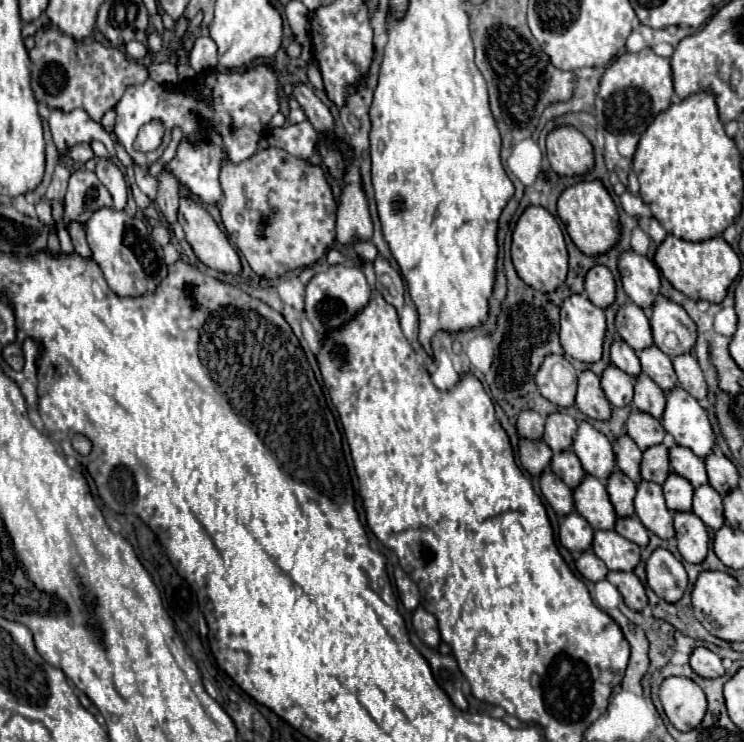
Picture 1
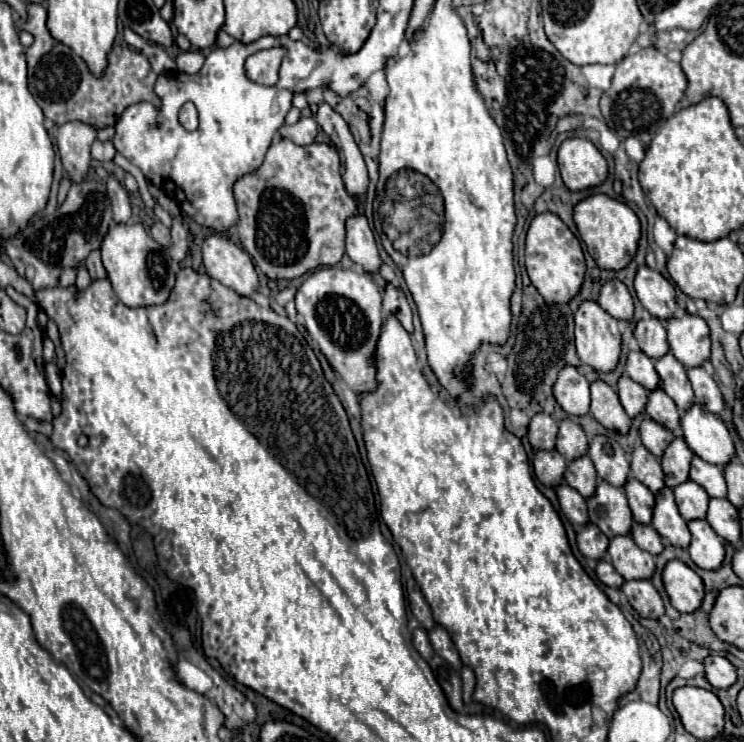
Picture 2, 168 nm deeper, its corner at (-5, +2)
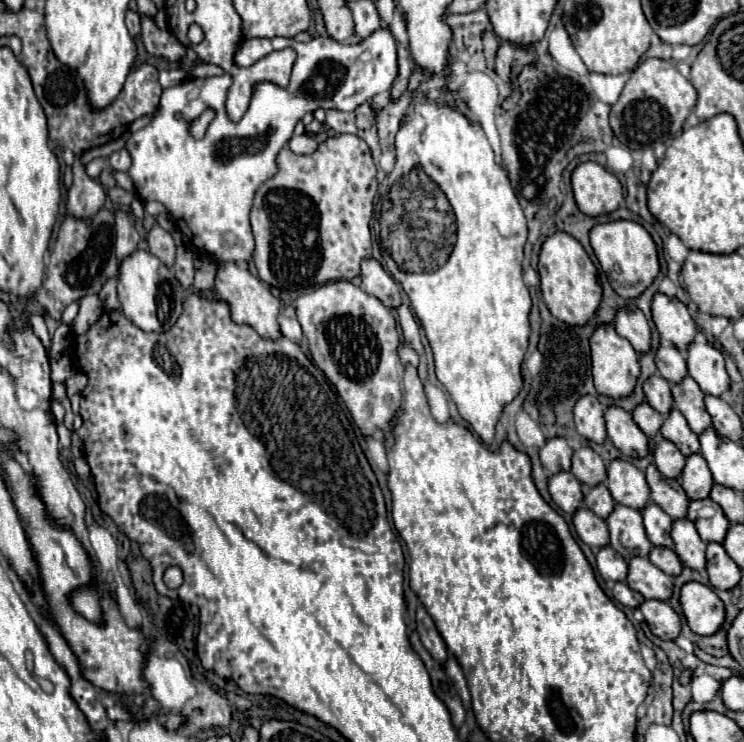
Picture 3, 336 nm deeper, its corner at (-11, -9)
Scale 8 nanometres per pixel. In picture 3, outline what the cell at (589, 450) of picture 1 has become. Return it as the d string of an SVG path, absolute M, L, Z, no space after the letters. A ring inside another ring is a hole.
M613 460L607 468L607 488L617 504L633 510L643 510L649 502L651 490L645 480L645 472L637 470L625 460Z

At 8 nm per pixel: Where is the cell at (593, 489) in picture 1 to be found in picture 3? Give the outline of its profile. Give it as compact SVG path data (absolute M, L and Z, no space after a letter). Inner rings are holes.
M617 504L613 514L607 518L607 526L611 532L611 548L615 548L625 560L649 556L653 544L645 534L639 510Z

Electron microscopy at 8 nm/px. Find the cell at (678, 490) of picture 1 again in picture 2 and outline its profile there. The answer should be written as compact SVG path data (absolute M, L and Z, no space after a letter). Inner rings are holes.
M685 481L685 483L677 485L673 489L673 493L675 493L675 503L679 507L679 513L685 521L705 517L709 495L701 485L697 485L695 481Z

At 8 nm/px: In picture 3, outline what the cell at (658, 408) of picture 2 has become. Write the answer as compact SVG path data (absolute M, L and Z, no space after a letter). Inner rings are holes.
M673 408L665 416L661 436L667 438L669 442L673 442L681 450L683 456L691 456L691 454L699 452L699 436L695 432L691 432L691 428L687 428L687 420L677 408Z

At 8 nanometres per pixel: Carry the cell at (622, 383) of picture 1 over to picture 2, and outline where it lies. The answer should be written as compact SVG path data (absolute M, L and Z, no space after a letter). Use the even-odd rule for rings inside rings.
M623 375L617 383L617 393L619 393L619 401L629 417L637 417L645 409L647 389L643 385L635 383L633 379Z

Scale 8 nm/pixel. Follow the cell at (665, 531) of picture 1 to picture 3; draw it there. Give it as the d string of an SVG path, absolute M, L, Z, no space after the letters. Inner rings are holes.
M687 518L675 520L671 538L673 538L673 550L685 566L689 566L691 570L705 570L707 544L701 542L701 538L695 530L695 524L691 520L687 520Z

